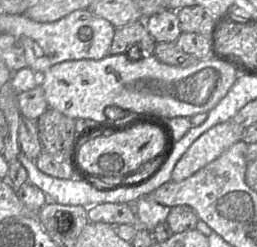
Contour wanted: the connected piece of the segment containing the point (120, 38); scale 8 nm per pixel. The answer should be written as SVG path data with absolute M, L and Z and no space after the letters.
M145 19L116 28L113 40L109 49L109 54L124 54L131 51L131 54L153 55L156 42L148 33L145 26Z

